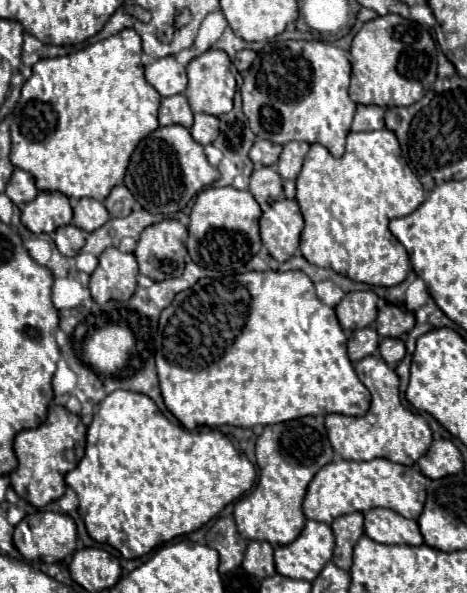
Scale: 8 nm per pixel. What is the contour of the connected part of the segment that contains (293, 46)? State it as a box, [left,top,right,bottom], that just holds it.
[240,39,356,157]

